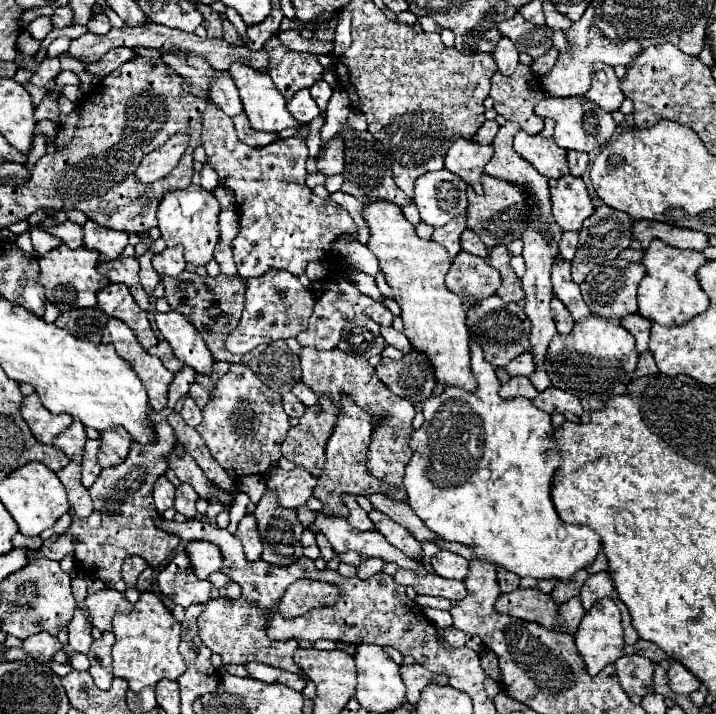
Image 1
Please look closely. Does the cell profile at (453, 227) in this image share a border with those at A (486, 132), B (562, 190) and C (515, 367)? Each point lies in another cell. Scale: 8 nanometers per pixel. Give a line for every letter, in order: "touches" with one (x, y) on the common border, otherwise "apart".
A: apart
B: apart
C: apart

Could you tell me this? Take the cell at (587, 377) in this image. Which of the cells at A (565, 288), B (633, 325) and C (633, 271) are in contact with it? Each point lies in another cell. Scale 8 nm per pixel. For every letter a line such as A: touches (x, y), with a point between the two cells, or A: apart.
A: touches (583, 318)
B: touches (631, 335)
C: touches (605, 318)

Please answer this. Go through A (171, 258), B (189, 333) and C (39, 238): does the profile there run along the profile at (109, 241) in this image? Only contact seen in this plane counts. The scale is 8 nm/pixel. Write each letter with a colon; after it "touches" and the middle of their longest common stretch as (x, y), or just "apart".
A: apart
B: apart
C: apart

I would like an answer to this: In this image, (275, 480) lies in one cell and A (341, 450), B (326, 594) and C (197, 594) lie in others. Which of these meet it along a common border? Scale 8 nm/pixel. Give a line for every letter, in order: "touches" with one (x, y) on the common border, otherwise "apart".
A: touches (315, 486)
B: apart
C: apart

